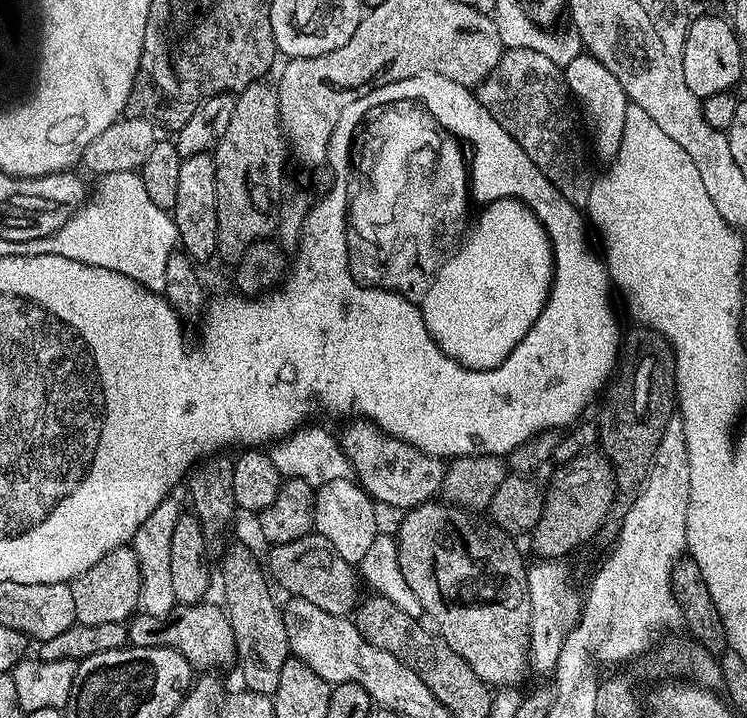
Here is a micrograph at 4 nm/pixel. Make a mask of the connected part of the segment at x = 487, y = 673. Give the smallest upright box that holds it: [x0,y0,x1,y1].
[394,502,532,688]

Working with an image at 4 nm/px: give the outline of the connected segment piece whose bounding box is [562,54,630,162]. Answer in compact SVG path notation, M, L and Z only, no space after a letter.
M581 54L562 68L564 81L568 83L571 99L584 111L584 120L588 123L588 132L592 135L592 144L604 162L611 161L618 154L622 142L622 126L626 123L626 110L630 103L628 95L622 90L622 82L598 62L598 58Z

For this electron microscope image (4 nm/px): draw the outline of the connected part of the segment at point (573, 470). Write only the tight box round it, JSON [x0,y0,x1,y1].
[530,450,618,558]

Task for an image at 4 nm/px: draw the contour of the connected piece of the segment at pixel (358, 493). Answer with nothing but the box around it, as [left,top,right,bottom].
[314,479,378,566]

